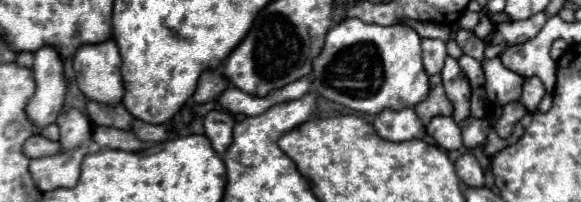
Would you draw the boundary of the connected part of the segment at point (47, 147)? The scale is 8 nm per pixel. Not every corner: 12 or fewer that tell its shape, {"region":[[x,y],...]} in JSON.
{"region":[[30,136],[22,152],[28,158],[52,156],[60,150],[58,142]]}

